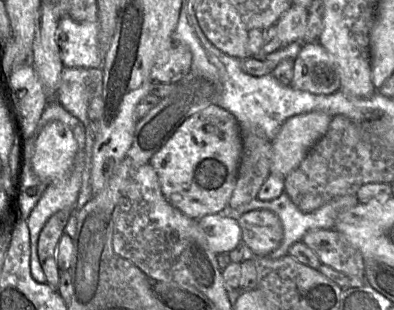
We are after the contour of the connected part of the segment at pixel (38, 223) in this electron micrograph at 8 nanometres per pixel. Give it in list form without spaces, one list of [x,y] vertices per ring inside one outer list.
[[[73,164],[71,170],[63,177],[53,180],[45,190],[30,215],[26,219],[30,232],[30,269],[31,275],[38,283],[47,283],[38,257],[38,240],[40,233],[55,213],[76,208],[81,188],[81,167]]]

